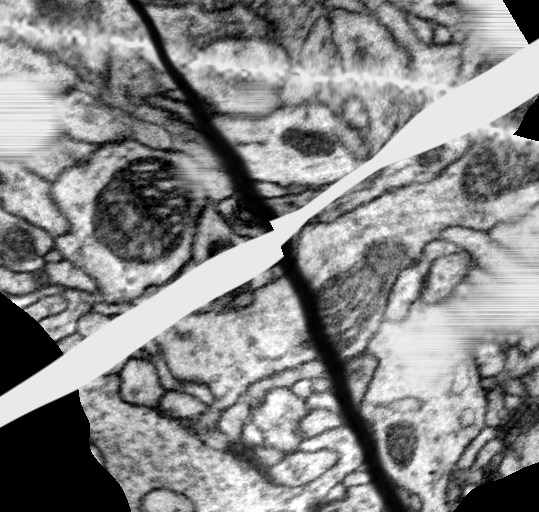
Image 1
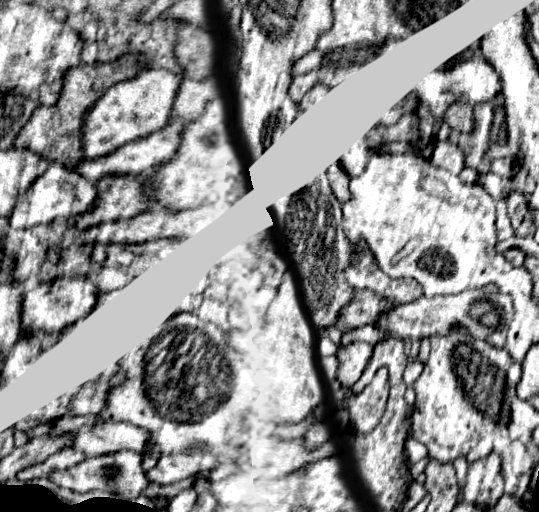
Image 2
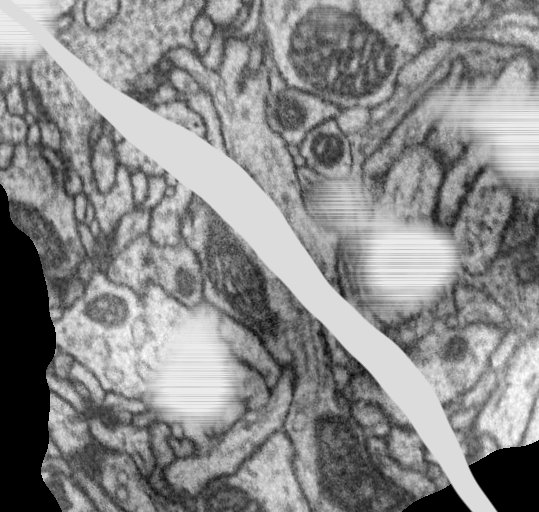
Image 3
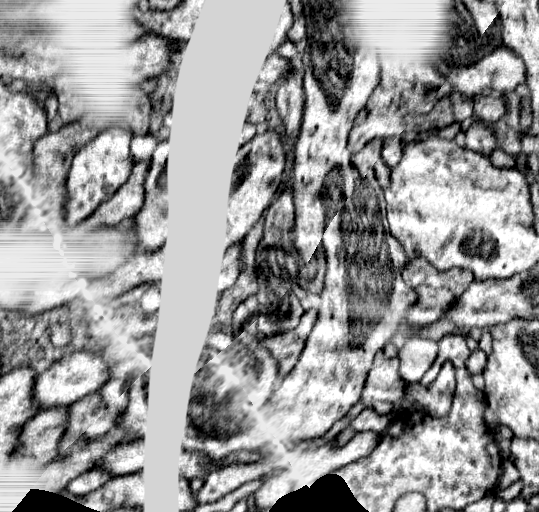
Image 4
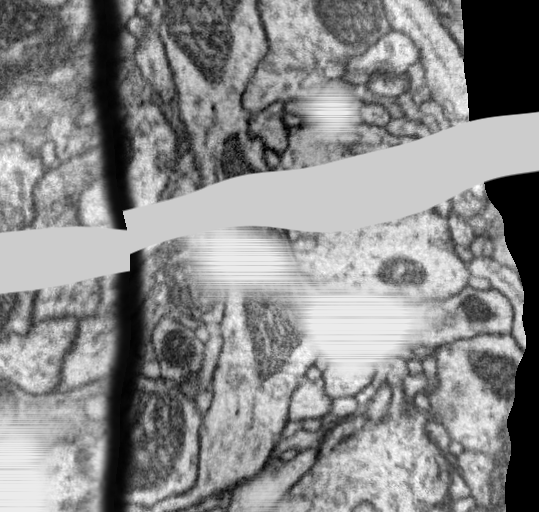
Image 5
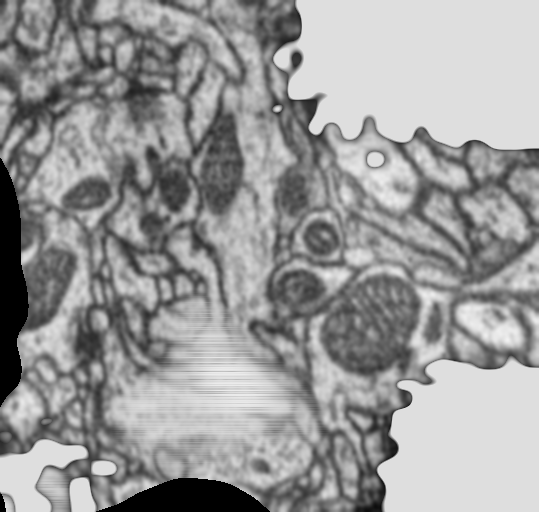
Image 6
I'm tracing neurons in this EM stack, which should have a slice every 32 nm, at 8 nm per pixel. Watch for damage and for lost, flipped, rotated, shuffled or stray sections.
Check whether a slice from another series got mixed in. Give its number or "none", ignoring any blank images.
none

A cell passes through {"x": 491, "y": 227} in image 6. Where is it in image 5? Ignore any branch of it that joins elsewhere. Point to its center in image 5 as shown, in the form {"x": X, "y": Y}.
{"x": 104, "y": 343}

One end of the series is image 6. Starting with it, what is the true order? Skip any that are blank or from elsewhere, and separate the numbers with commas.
6, 3, 1, 2, 4, 5

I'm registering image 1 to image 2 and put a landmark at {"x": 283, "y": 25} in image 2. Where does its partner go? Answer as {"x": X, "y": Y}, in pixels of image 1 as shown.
{"x": 479, "y": 196}

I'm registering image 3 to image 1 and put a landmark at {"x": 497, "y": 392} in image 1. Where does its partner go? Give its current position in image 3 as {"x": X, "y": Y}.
{"x": 133, "y": 406}

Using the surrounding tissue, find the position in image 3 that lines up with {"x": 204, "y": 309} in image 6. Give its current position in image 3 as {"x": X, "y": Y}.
{"x": 200, "y": 127}

